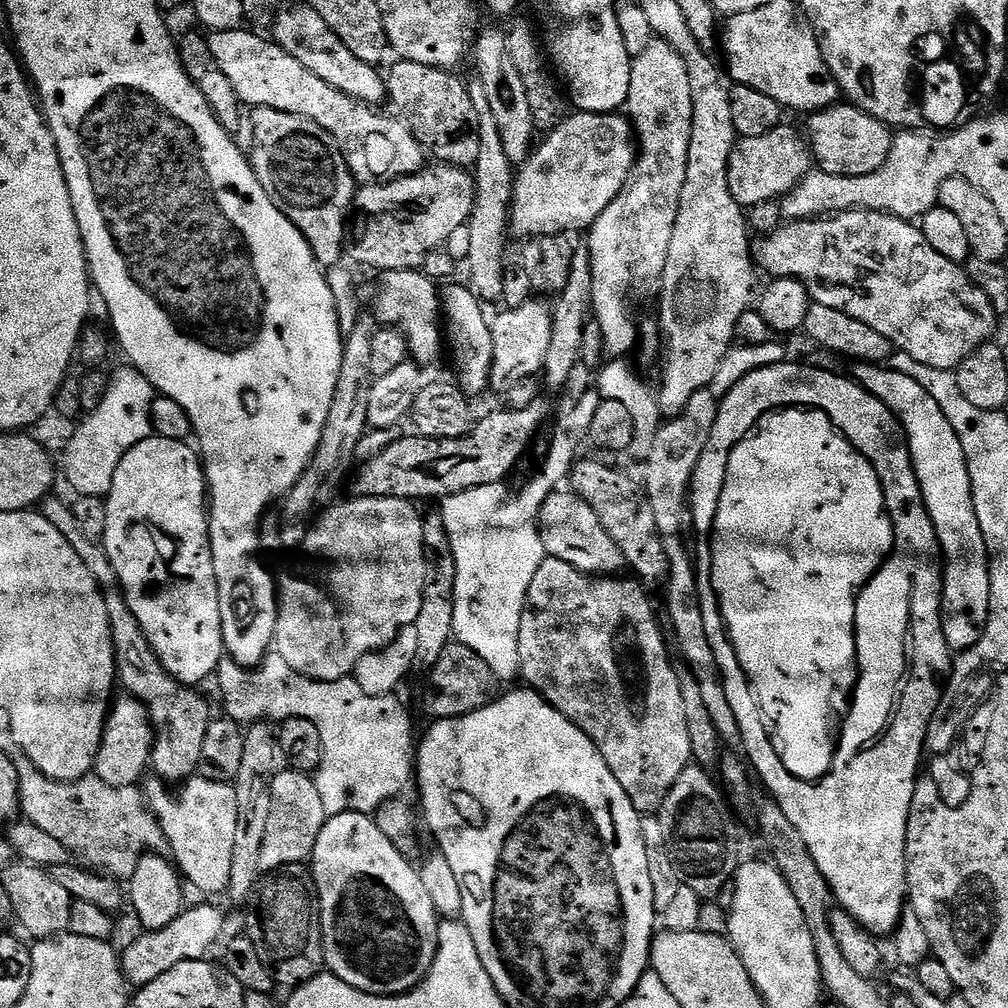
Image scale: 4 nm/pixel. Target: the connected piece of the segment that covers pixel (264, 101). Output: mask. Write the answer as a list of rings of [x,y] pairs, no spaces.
[[[244,26],[222,29],[208,36],[214,67],[230,78],[241,105],[273,108],[310,118],[310,122],[322,126],[322,130],[334,138],[357,181],[380,182],[388,177],[411,175],[425,167],[426,149],[403,119],[387,116],[379,107],[342,94],[342,90],[330,86],[330,82],[322,82],[318,74],[306,70],[298,58],[290,58],[275,40],[246,29]]]

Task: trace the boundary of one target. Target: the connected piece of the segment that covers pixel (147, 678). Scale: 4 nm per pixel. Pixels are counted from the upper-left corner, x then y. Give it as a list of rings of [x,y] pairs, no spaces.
[[[48,498],[39,505],[41,516],[50,522],[74,546],[74,554],[86,562],[86,570],[100,586],[100,592],[106,602],[106,618],[110,618],[110,634],[114,642],[116,655],[116,675],[121,687],[137,700],[140,700],[148,710],[153,728],[153,744],[149,760],[151,771],[157,779],[172,786],[189,780],[198,772],[202,747],[206,739],[206,732],[212,721],[209,704],[197,693],[197,689],[178,683],[162,666],[158,654],[150,646],[146,634],[142,634],[142,626],[138,626],[138,618],[130,610],[120,589],[118,574],[114,574],[114,566],[110,566],[110,558],[97,541],[86,538],[82,530],[78,530],[78,521],[74,519],[71,503],[66,499],[52,500]]]

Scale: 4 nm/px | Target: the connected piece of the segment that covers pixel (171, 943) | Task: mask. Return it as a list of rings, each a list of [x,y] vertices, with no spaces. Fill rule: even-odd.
[[[200,904],[197,908],[185,907],[170,926],[157,932],[145,931],[125,952],[122,952],[124,979],[132,986],[143,986],[154,982],[166,970],[174,970],[178,962],[202,960],[216,944],[216,939],[224,932],[224,916],[212,904]]]

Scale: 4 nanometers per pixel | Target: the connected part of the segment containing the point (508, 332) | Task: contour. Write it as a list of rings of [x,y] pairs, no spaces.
[[[531,298],[517,308],[502,311],[500,317],[491,321],[494,338],[494,354],[492,369],[488,375],[491,391],[503,394],[513,385],[517,377],[525,374],[543,373],[546,362],[546,349],[550,346],[550,330],[552,329],[552,309],[546,303],[539,304]]]

